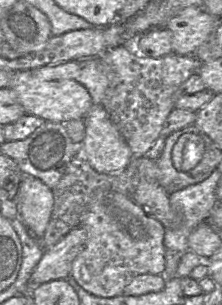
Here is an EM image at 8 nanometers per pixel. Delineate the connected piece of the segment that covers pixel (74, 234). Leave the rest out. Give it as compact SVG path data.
M76 226L58 243L44 250L44 253L30 277L30 288L70 276L72 262L83 249L87 231Z

